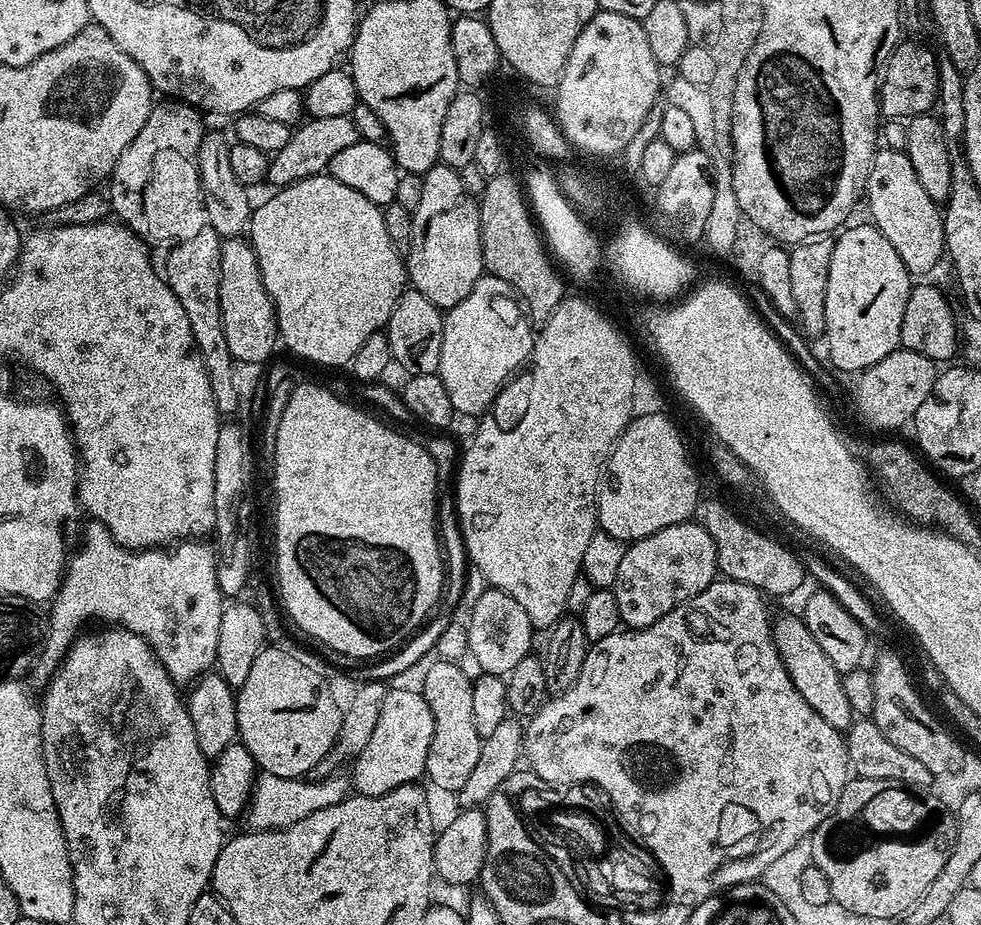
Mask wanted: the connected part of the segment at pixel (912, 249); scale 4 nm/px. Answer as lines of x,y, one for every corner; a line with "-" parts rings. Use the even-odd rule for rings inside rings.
881,147
872,157
866,185
866,204
867,200
871,223
884,235
886,242
894,246
909,274
916,278
927,277
924,275
934,271
940,259
945,259
941,205
926,194
905,151
895,152

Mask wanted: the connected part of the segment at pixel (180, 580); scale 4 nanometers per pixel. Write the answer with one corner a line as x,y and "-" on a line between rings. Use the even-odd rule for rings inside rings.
88,522
80,549
73,556
71,553
60,589
50,601
52,613
48,616
48,628
46,624
46,639
34,668
37,678
44,682
51,677
87,620
105,620
105,625
119,626
138,634
152,647
168,677
177,686
191,685
205,672
213,671
218,650
218,622
222,622
226,600
218,586
217,553
211,543
204,543
208,542
180,542
171,550
133,550
122,547
106,526

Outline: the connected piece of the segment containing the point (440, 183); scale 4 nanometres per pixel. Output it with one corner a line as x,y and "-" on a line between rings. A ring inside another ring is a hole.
437,162
422,177
421,198
417,208
412,210
414,234
410,234
410,250
406,254
406,276
415,291
430,298
436,308
447,310
462,302
462,298
474,290
474,282
485,275
480,237
480,205
477,197
468,193
455,168
447,168
445,164

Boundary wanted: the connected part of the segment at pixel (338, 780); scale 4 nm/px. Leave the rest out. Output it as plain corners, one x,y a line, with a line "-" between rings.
260,772
256,783
252,785
252,799
248,801
246,820
249,820
252,823
249,825
256,830
289,828
294,822
302,822
302,818
314,814
314,810
326,810
326,806
334,806
349,795
349,777
340,775
287,780
269,772

